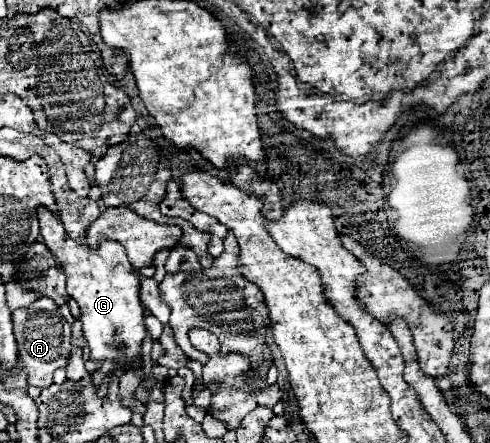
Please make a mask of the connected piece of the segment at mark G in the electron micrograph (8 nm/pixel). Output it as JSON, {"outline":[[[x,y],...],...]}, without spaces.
{"outline":[[[45,207],[37,209],[39,223],[41,223],[41,237],[47,249],[55,255],[55,265],[63,269],[67,277],[67,293],[73,297],[81,307],[81,323],[83,323],[83,335],[87,339],[87,347],[91,349],[93,361],[119,361],[119,347],[123,347],[123,353],[127,357],[129,369],[135,371],[135,375],[145,383],[147,389],[153,387],[155,379],[151,375],[143,373],[143,355],[141,355],[141,343],[147,337],[145,327],[145,307],[139,299],[139,273],[131,267],[127,253],[119,243],[101,243],[97,251],[91,247],[83,247],[71,237],[67,237],[65,227],[61,225],[59,217],[51,215]]]}

